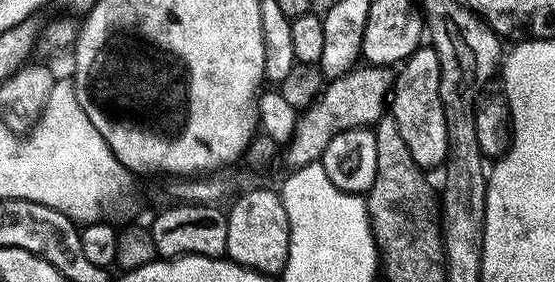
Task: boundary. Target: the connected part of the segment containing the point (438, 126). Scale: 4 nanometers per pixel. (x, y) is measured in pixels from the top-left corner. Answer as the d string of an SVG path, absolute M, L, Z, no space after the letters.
M419 45L401 63L392 87L392 116L396 120L396 128L400 128L400 136L404 136L404 144L408 144L408 152L415 164L429 168L441 167L445 163L448 128L444 124L444 108L440 100L440 60L433 46Z

